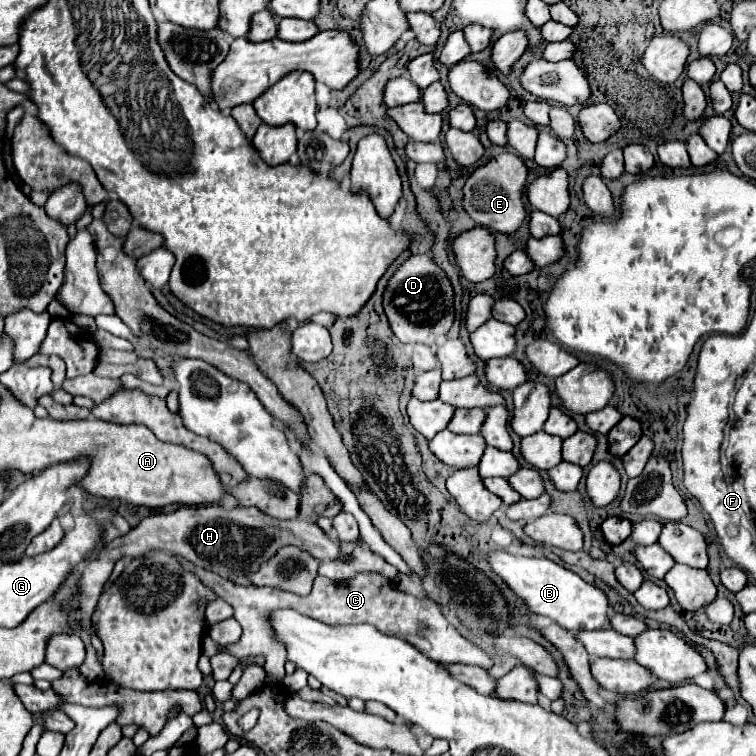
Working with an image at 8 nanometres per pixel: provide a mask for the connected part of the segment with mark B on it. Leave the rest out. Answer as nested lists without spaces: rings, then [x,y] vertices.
[[[490,552],[486,562],[496,572],[496,576],[504,580],[508,590],[512,590],[514,596],[524,602],[524,606],[530,612],[546,616],[556,624],[560,624],[562,628],[568,628],[570,632],[598,630],[604,628],[610,620],[608,616],[610,604],[606,594],[600,588],[586,584],[572,570],[548,558],[528,558],[528,556],[512,556],[508,552]]]

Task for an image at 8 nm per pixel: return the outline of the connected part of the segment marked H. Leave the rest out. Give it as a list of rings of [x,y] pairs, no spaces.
[[[182,506],[176,512],[170,514],[154,514],[144,518],[136,528],[132,528],[128,534],[118,538],[108,538],[106,548],[100,552],[100,556],[84,566],[80,592],[82,592],[82,629],[78,633],[86,645],[86,658],[79,667],[80,672],[89,681],[105,679],[102,666],[98,661],[97,653],[91,644],[90,618],[94,612],[94,606],[102,594],[102,586],[110,578],[114,570],[114,564],[125,556],[132,560],[136,556],[144,556],[150,550],[164,550],[176,556],[184,556],[190,560],[196,568],[216,572],[218,576],[230,580],[234,576],[246,576],[250,572],[256,572],[268,558],[272,558],[282,546],[294,544],[306,552],[310,552],[316,560],[336,560],[338,558],[338,546],[314,524],[312,520],[276,520],[258,508],[220,508],[220,506]]]

